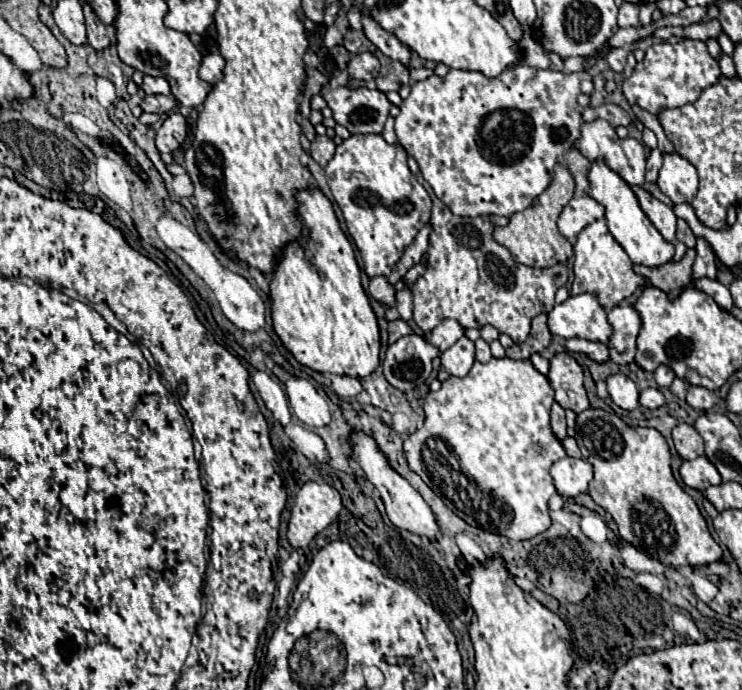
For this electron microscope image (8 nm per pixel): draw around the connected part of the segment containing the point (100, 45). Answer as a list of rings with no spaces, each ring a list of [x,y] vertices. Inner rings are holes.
[[[83,3],[83,13],[85,13],[85,23],[87,23],[87,39],[89,39],[89,45],[95,49],[95,51],[103,51],[111,45],[111,39],[105,31],[105,25],[97,19],[97,15],[93,15],[93,11],[89,11],[89,5]]]

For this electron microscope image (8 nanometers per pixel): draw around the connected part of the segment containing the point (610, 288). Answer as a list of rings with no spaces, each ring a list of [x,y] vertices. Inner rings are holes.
[[[599,219],[591,225],[587,225],[575,243],[575,265],[573,265],[573,289],[571,295],[579,295],[579,293],[597,293],[599,303],[609,311],[615,305],[619,305],[623,299],[631,297],[637,289],[643,289],[649,285],[649,279],[645,279],[643,275],[637,275],[633,271],[633,263],[627,257],[627,253],[623,251],[623,247],[613,239],[613,235],[607,229],[605,219]]]

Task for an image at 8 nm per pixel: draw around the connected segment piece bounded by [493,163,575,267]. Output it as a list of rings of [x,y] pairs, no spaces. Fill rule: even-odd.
[[[557,163],[551,185],[535,199],[531,207],[513,215],[507,227],[495,227],[493,231],[495,241],[505,245],[517,263],[523,263],[529,267],[553,267],[557,263],[567,263],[567,259],[573,257],[573,245],[569,243],[569,239],[565,239],[559,233],[557,217],[563,211],[563,207],[571,201],[573,193],[575,193],[573,175],[561,163]]]

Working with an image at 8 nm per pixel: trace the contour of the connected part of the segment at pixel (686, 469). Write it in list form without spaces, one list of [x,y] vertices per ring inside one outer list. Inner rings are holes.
[[[705,455],[697,457],[693,461],[683,461],[681,479],[685,485],[689,485],[691,489],[697,489],[697,491],[705,491],[711,485],[721,483],[719,471],[713,467],[713,463],[709,463],[709,459]]]

